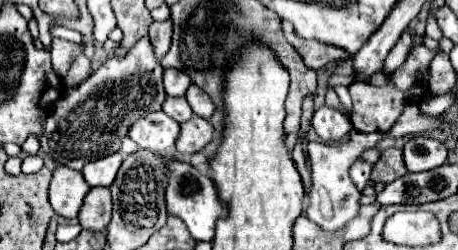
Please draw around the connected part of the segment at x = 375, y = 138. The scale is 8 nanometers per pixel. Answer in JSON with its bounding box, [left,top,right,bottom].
[306,130,384,230]

